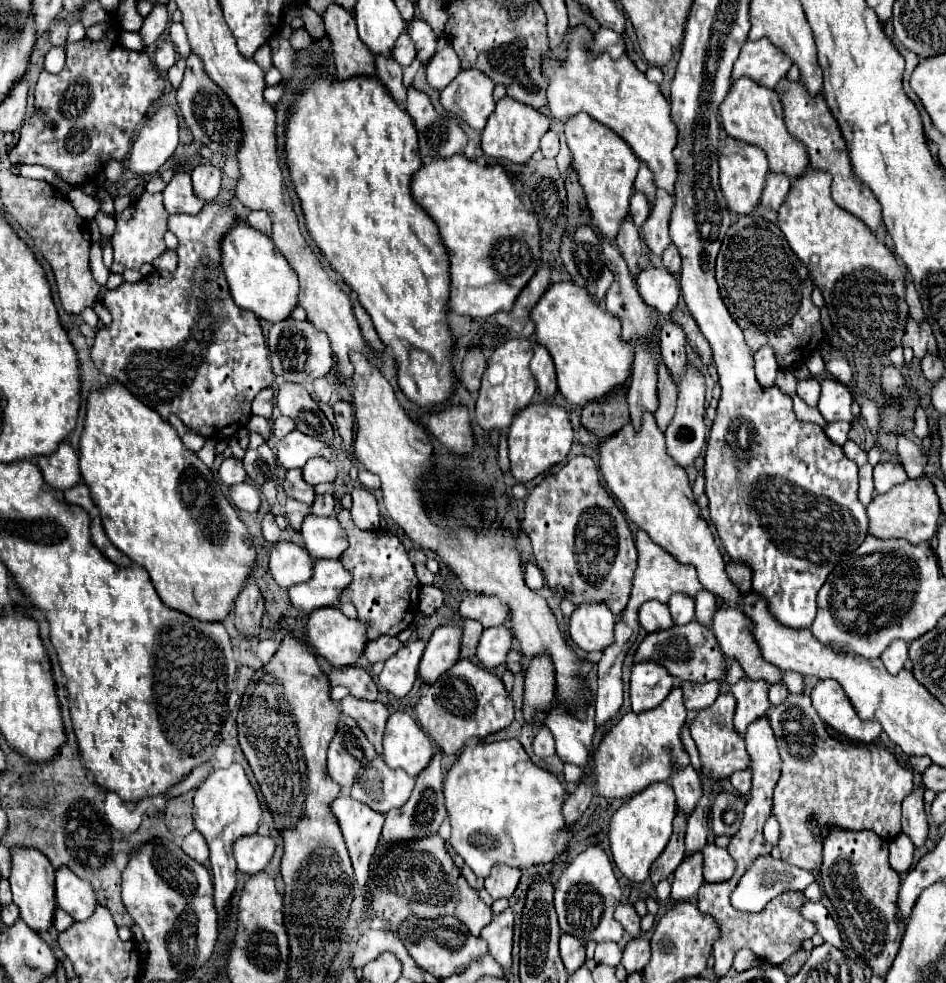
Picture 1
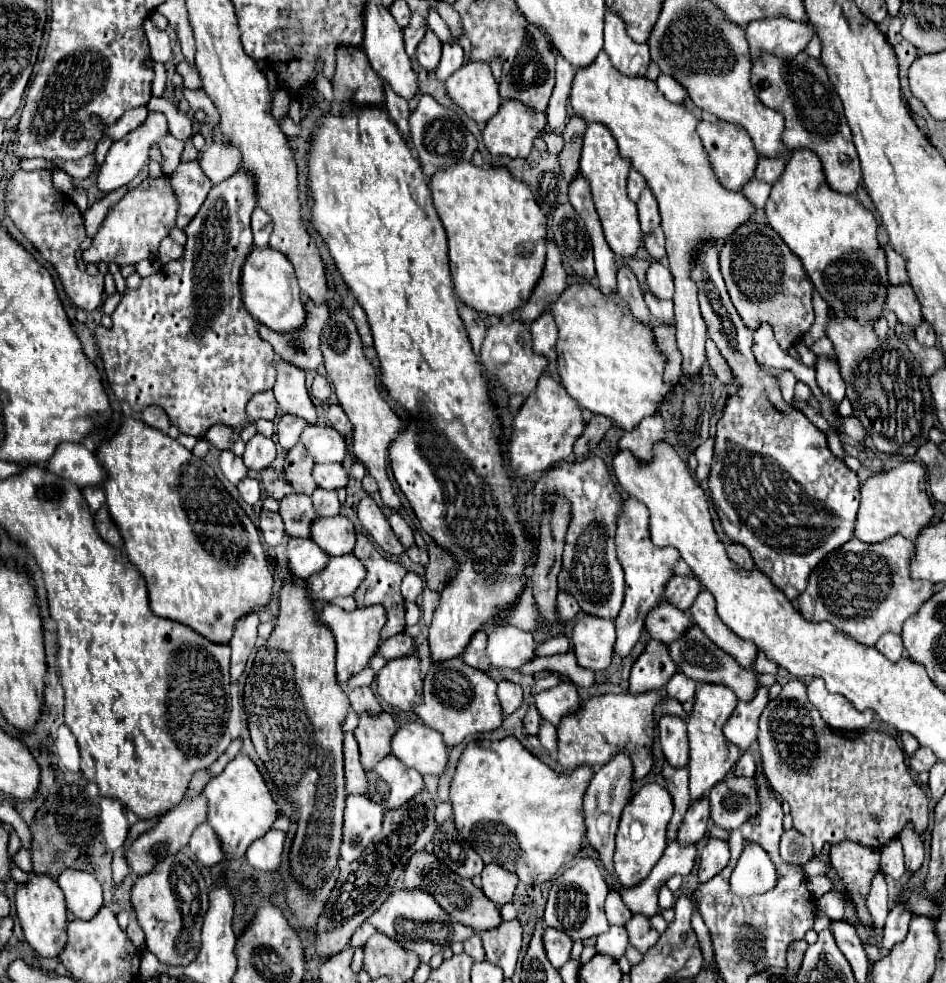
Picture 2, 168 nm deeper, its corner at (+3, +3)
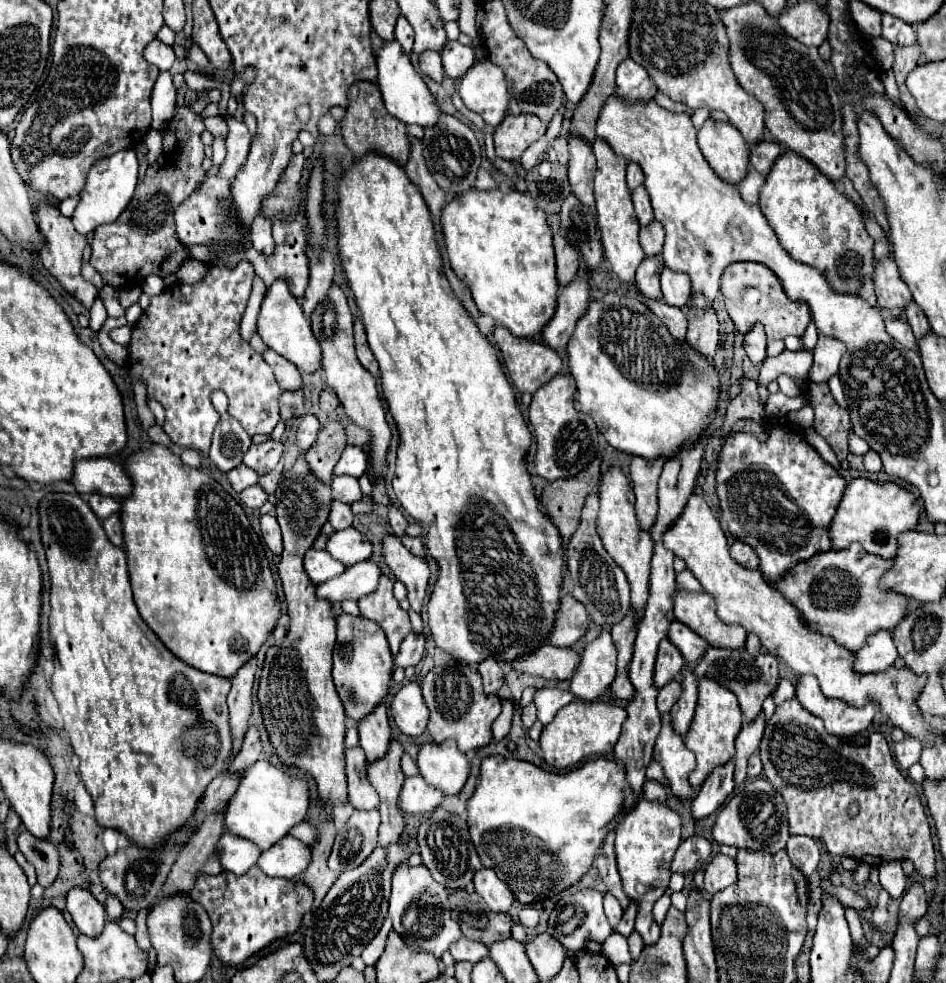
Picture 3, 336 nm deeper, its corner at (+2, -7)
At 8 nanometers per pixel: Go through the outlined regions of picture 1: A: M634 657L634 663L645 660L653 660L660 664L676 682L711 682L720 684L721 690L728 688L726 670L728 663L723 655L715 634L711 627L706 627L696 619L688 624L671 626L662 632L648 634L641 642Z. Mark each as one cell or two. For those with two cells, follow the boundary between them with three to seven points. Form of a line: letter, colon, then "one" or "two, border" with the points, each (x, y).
A: one

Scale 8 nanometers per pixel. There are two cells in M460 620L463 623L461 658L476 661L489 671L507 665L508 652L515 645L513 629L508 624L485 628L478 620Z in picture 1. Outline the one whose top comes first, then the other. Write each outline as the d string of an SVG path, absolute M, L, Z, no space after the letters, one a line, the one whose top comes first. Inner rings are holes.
M460 618L460 620L463 623L460 657L470 661L476 661L478 643L485 627L478 620L466 618Z
M508 624L485 628L478 643L476 662L489 671L507 665L508 652L514 645L513 629Z

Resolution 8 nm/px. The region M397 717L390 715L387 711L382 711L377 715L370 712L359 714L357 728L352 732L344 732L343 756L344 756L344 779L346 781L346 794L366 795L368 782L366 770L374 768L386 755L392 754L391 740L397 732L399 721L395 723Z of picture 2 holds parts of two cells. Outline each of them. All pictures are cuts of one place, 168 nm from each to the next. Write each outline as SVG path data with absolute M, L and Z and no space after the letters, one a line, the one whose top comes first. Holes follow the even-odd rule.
M384 710L377 715L370 712L359 714L357 728L352 732L359 744L360 760L365 771L392 754L391 740L399 726L395 719L397 717Z
M344 732L343 756L346 794L366 795L368 782L360 760L359 744L353 732Z

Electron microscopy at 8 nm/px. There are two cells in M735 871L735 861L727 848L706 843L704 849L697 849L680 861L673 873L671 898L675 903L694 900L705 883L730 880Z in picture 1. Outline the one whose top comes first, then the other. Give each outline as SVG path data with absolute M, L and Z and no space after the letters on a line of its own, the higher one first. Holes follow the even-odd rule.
M706 843L701 852L704 883L724 882L732 878L736 871L736 864L727 848L719 847L716 843Z
M701 849L691 853L683 860L673 873L671 898L675 903L694 900L699 888L703 886L703 854Z

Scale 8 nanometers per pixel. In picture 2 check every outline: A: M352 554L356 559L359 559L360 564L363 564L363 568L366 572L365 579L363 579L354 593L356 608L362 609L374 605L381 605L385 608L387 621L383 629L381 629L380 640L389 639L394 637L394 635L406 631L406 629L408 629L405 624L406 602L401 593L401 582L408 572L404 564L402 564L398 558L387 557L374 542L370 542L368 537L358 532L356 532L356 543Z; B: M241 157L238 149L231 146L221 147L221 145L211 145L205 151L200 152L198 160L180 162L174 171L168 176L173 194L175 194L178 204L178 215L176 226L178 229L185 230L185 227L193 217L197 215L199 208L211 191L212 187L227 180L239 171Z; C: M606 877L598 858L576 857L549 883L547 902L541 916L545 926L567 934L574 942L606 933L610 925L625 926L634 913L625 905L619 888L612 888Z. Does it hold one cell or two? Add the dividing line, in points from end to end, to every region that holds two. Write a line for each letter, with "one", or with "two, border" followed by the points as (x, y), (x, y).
A: one
B: two, border (198, 160), (198, 166), (202, 173), (214, 185)
C: two, border (611, 887), (603, 903), (606, 920), (610, 924)

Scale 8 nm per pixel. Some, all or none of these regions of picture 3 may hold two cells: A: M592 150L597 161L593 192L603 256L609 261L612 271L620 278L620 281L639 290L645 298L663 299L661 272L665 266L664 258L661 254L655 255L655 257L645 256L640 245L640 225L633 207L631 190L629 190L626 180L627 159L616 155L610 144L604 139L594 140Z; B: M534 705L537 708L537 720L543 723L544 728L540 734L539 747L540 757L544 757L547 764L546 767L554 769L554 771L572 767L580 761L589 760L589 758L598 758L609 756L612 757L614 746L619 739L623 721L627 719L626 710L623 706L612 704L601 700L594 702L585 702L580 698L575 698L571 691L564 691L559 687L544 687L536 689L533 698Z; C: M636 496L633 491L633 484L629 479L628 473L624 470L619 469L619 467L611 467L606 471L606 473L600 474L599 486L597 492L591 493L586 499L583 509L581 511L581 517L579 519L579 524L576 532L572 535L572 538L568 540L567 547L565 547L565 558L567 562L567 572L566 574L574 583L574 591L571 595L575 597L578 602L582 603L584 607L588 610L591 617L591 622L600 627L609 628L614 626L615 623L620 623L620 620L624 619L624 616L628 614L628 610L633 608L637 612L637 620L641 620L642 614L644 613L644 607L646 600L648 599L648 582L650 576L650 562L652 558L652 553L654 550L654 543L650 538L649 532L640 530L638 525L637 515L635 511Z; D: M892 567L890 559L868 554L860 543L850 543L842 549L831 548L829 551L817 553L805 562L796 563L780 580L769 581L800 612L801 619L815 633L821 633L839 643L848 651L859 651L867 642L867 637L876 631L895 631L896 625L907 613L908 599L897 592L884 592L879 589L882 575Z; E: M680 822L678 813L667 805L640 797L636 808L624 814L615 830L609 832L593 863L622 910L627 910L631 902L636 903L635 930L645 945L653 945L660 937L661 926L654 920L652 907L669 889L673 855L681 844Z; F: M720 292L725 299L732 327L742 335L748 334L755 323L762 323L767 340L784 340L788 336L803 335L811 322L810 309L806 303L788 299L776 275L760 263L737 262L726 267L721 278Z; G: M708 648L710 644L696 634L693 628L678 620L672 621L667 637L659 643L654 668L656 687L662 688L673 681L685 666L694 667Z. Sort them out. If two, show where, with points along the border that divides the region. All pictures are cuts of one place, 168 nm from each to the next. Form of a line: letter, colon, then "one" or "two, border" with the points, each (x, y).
A: two, border (645, 256), (636, 268), (634, 287)
B: two, border (575, 699), (564, 706), (544, 726)
C: two, border (597, 492), (595, 531), (603, 548), (625, 574), (630, 589), (631, 607)
D: one
E: two, border (614, 831), (613, 845), (616, 867), (622, 890), (631, 901)
F: one
G: two, border (668, 636), (669, 640), (683, 656), (685, 665)

